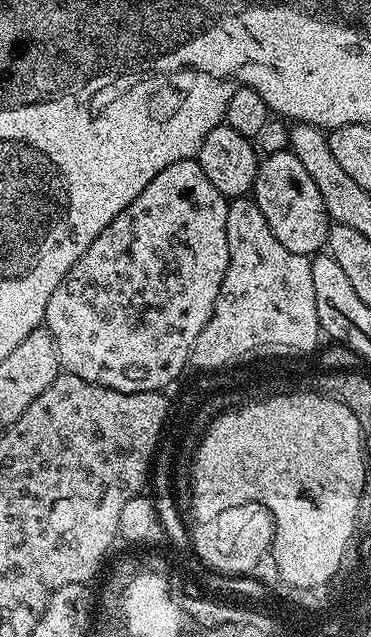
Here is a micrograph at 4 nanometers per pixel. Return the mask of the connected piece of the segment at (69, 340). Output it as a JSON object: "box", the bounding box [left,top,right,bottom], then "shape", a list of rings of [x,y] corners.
{"box":[43,169,229,393],"shape":[[[161,169],[145,185],[145,189],[127,206],[81,253],[81,257],[65,273],[61,285],[53,289],[53,297],[49,297],[49,305],[45,309],[43,323],[56,343],[59,366],[68,375],[76,375],[93,385],[101,385],[105,389],[117,389],[121,393],[141,393],[142,391],[162,392],[188,366],[191,350],[209,317],[213,313],[213,305],[221,293],[221,281],[225,281],[225,269],[229,265],[229,241],[225,237],[225,217],[227,216],[228,200],[224,199],[179,199],[179,187],[167,187],[167,170]]]}

